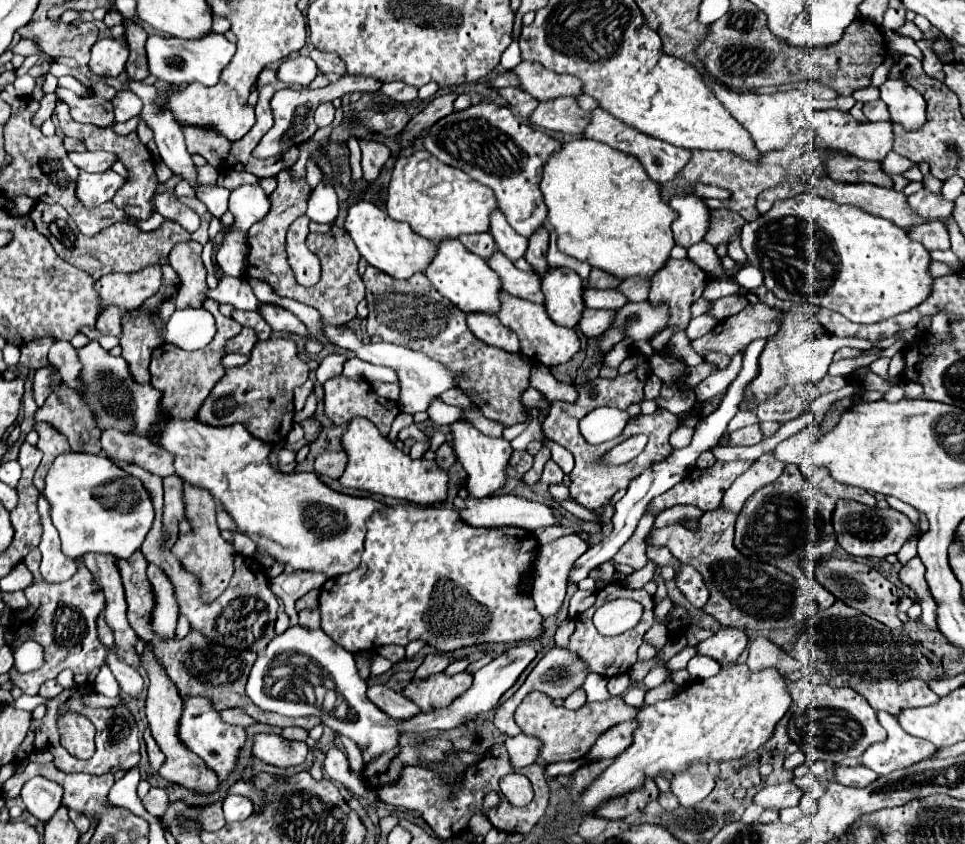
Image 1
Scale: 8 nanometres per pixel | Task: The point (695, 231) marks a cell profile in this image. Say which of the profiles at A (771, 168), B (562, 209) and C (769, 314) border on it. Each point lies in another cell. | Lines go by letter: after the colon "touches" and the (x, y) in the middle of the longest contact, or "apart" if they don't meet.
A: touches (680, 196)
B: touches (671, 222)
C: apart

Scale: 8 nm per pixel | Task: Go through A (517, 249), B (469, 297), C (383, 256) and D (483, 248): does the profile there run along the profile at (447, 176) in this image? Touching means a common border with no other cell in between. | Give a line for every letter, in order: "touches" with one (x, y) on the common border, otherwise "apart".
A: touches (488, 218)
B: touches (447, 237)
C: touches (409, 226)
D: touches (472, 233)

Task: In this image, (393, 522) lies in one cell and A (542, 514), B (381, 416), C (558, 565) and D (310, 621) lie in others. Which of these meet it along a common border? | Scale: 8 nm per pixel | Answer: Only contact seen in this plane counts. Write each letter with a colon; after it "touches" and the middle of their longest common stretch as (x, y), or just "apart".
A: touches (492, 526)
B: apart
C: touches (535, 603)
D: touches (319, 617)

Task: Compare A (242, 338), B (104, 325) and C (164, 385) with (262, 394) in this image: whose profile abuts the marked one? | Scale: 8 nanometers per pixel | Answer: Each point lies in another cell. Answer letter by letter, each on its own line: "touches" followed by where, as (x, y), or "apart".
A: touches (252, 348)
B: apart
C: touches (209, 393)

